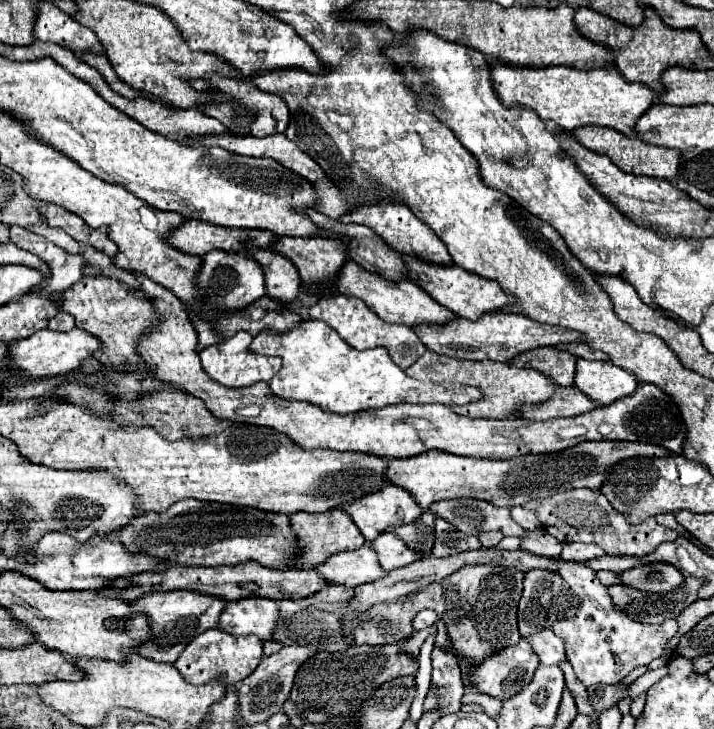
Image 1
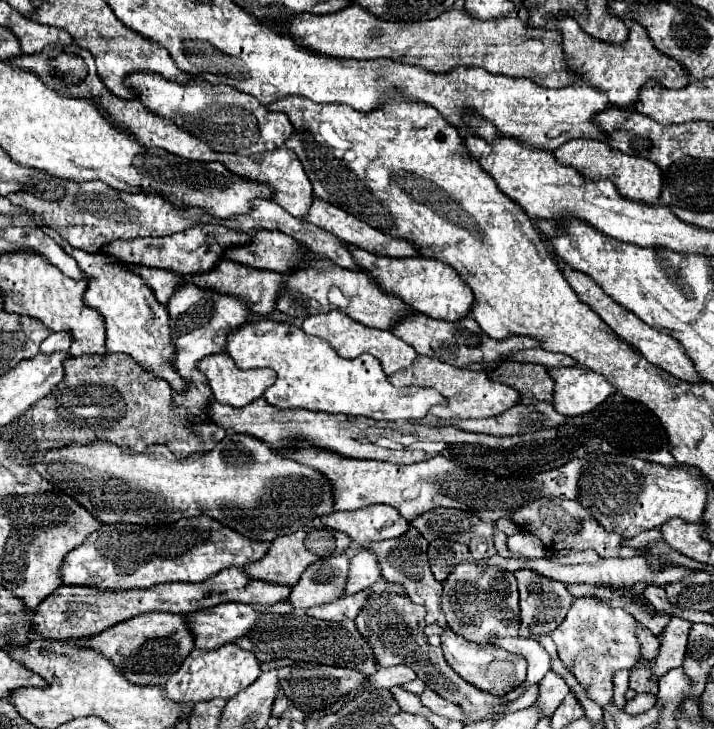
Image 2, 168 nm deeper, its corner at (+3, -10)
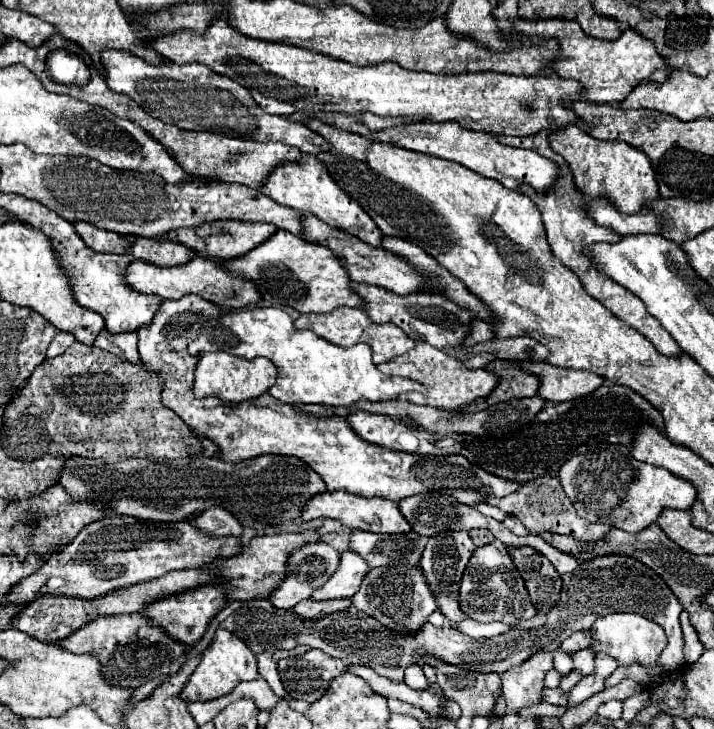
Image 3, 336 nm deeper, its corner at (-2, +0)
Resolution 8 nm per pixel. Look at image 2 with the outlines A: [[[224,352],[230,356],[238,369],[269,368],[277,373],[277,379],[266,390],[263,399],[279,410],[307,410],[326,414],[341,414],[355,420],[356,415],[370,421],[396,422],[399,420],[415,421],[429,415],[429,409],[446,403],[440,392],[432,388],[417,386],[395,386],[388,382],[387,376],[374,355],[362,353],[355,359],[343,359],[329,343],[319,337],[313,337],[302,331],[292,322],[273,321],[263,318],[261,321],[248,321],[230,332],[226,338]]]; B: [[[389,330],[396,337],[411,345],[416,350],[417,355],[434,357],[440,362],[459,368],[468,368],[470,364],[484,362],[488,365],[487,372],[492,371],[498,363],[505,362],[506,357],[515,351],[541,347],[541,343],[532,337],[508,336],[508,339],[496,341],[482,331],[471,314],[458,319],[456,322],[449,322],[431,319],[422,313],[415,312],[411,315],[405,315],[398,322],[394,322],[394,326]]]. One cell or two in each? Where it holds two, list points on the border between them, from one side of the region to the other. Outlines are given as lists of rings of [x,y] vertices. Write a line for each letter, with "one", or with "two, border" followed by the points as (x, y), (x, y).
A: one
B: one

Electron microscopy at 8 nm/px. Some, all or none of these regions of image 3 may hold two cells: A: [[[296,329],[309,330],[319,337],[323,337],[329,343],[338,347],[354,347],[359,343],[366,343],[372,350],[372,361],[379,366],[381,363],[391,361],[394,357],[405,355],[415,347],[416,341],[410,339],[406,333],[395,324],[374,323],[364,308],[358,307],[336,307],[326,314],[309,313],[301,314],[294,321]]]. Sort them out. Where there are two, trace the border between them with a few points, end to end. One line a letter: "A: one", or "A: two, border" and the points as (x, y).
A: one

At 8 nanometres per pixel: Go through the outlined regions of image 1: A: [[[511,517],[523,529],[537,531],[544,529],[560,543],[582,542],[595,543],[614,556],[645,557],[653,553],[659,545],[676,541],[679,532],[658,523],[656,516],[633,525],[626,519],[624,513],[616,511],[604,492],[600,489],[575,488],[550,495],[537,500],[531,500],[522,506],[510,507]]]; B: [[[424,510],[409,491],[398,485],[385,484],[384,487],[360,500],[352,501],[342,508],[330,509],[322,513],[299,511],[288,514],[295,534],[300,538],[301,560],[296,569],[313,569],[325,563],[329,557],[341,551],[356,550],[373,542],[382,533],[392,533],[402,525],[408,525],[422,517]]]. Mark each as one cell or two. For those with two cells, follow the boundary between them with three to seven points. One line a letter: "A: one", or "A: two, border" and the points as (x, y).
A: two, border (522, 506), (530, 510), (544, 528)
B: two, border (341, 508), (354, 522), (367, 542)

